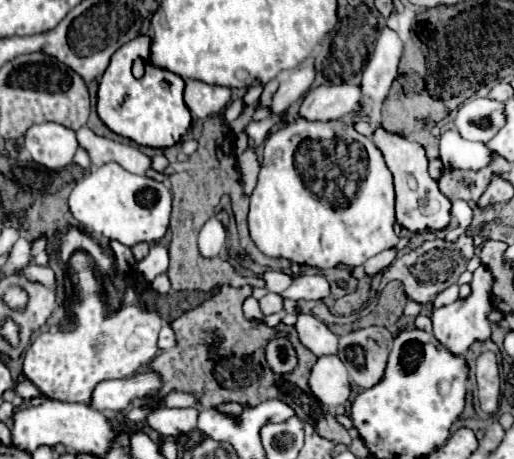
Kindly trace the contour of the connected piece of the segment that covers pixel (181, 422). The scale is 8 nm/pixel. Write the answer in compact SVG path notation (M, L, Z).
M159 408L147 416L147 424L163 436L181 436L195 428L197 408Z

